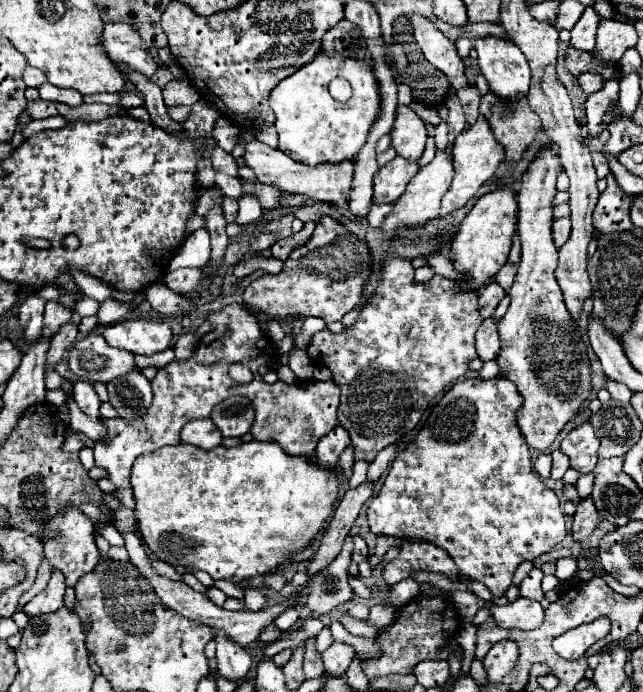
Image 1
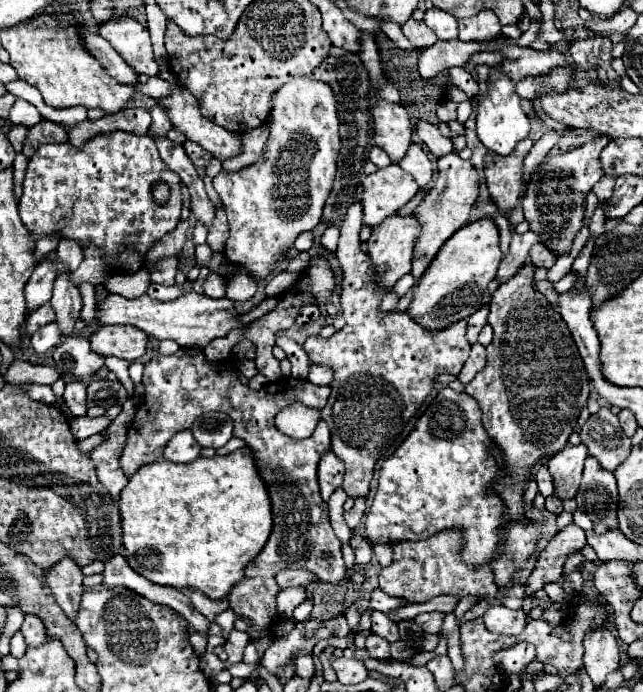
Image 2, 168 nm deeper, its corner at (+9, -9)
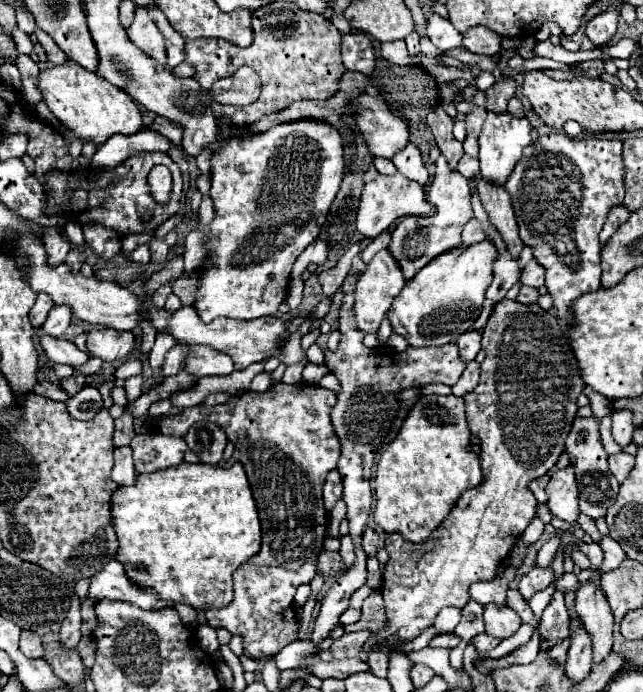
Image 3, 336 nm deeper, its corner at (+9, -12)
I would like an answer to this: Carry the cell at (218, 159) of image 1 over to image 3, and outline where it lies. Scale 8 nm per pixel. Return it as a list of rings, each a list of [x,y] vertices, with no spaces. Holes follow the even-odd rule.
[[[202,150],[198,156],[196,156],[196,164],[198,164],[198,168],[200,168],[200,172],[202,174],[208,174],[210,172],[210,166],[212,166],[212,150]]]

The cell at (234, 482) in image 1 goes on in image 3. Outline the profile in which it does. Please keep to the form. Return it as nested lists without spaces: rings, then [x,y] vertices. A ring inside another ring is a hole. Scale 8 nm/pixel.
[[[182,462],[176,468],[168,468],[168,470],[158,470],[152,474],[138,474],[136,482],[132,486],[120,486],[114,494],[112,494],[112,518],[114,518],[114,530],[118,536],[118,556],[116,560],[120,564],[124,564],[126,574],[130,576],[130,580],[134,580],[138,586],[144,588],[154,588],[158,592],[158,596],[162,600],[170,600],[170,602],[182,602],[188,606],[194,606],[198,610],[208,610],[208,608],[224,608],[230,600],[232,600],[232,572],[244,564],[246,560],[250,560],[254,554],[258,554],[260,548],[260,540],[262,540],[262,528],[260,528],[260,520],[258,520],[258,510],[256,510],[256,502],[246,478],[246,472],[242,468],[240,462],[232,464],[232,468],[224,468],[224,466],[210,466],[210,464],[188,464]]]

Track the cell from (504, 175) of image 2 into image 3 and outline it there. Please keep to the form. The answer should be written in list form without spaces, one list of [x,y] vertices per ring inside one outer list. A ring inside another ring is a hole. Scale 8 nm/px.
[[[478,176],[478,192],[480,192],[482,204],[490,216],[490,222],[502,234],[502,238],[508,246],[508,252],[514,258],[518,258],[520,250],[522,250],[522,240],[518,236],[518,224],[516,224],[512,198],[510,198],[508,190],[502,184],[492,184]]]

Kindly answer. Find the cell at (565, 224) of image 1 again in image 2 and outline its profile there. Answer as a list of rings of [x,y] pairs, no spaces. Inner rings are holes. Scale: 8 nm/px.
[[[536,243],[536,245],[532,245],[532,249],[530,249],[528,261],[530,261],[534,267],[546,267],[546,269],[550,269],[550,267],[556,263],[556,255],[554,255],[554,253],[548,253],[548,249],[544,249],[542,243]]]

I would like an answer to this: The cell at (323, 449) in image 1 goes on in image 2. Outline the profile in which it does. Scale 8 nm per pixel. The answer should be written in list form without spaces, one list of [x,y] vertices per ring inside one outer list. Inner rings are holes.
[[[328,451],[318,465],[318,483],[324,501],[330,499],[334,489],[342,487],[342,477],[344,477],[344,463],[332,451]]]

